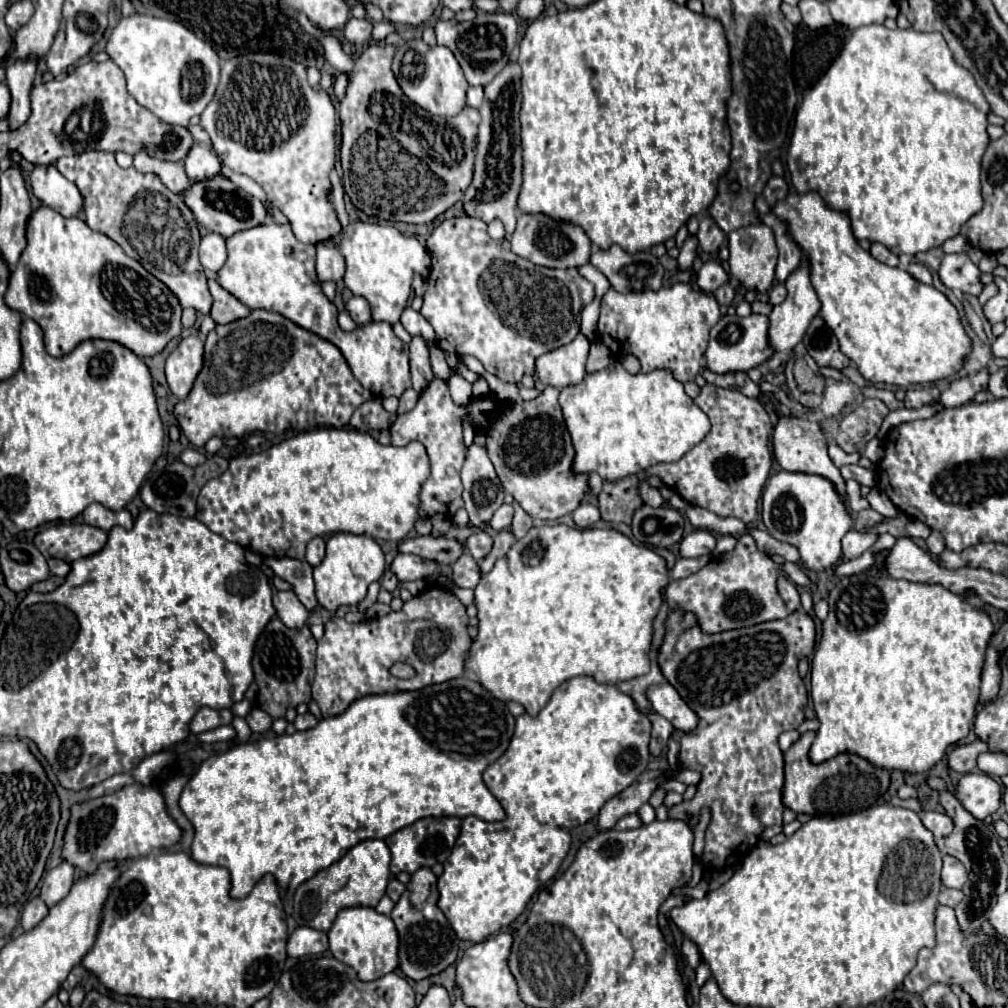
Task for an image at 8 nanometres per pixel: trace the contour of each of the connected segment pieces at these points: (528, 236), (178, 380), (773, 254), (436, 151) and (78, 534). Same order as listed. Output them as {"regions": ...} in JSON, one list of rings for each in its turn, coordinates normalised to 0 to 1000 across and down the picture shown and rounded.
{"regions":[[[[518,211],[514,215],[514,223],[508,233],[508,249],[514,251],[516,255],[522,255],[530,263],[563,267],[563,265],[575,265],[583,261],[587,251],[587,239],[577,229],[577,225],[565,219],[552,219],[538,211]]],[[[188,332],[179,338],[179,342],[165,356],[165,376],[169,388],[177,396],[185,396],[190,388],[190,382],[200,366],[202,358],[202,340],[198,334]]],[[[742,223],[726,229],[722,233],[722,247],[724,247],[724,271],[740,285],[752,291],[758,291],[768,281],[768,265],[772,257],[772,247],[768,241],[768,231],[760,223]]],[[[367,45],[355,57],[351,68],[345,74],[343,94],[335,102],[339,120],[337,162],[341,168],[341,189],[347,193],[353,207],[361,209],[363,213],[375,215],[377,219],[427,221],[437,211],[454,201],[468,180],[476,112],[474,108],[460,106],[460,110],[452,116],[446,116],[446,120],[437,116],[433,116],[431,120],[431,116],[425,110],[409,102],[395,86],[387,70],[389,57],[391,57],[389,45]]],[[[60,519],[36,529],[34,541],[46,555],[56,553],[71,559],[79,553],[97,549],[97,545],[105,541],[105,533],[105,527],[85,519]]]]}

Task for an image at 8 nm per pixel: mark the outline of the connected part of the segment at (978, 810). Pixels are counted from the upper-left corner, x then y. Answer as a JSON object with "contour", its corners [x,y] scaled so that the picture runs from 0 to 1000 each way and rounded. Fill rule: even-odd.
{"contour":[[[958,767],[948,783],[948,791],[968,813],[978,813],[992,801],[992,779],[982,769]]]}

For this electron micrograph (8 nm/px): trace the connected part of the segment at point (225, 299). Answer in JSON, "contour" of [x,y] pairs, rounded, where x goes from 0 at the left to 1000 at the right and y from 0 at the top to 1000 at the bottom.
{"contour":[[[206,277],[206,285],[210,291],[210,307],[208,307],[208,314],[214,320],[228,320],[236,314],[244,314],[244,311],[248,311],[248,307],[238,301],[232,293],[228,293],[224,287],[220,287],[212,277]]]}

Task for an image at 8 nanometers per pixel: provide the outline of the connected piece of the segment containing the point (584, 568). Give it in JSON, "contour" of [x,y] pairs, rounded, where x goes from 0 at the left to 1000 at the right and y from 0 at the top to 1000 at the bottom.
{"contour":[[[560,519],[552,521],[536,521],[528,523],[518,535],[514,535],[506,547],[492,557],[490,564],[478,572],[478,576],[472,582],[472,602],[474,602],[474,632],[468,636],[468,642],[462,650],[462,664],[470,666],[478,678],[480,684],[490,688],[496,695],[514,695],[520,699],[522,707],[532,711],[536,703],[544,697],[550,684],[556,682],[560,676],[575,670],[587,670],[597,678],[613,678],[621,674],[629,674],[633,670],[639,670],[645,666],[645,654],[643,646],[647,640],[647,616],[657,600],[657,584],[665,578],[665,566],[661,563],[659,553],[655,553],[649,545],[641,541],[631,541],[625,533],[613,529],[611,525],[573,525],[563,523]]]}

